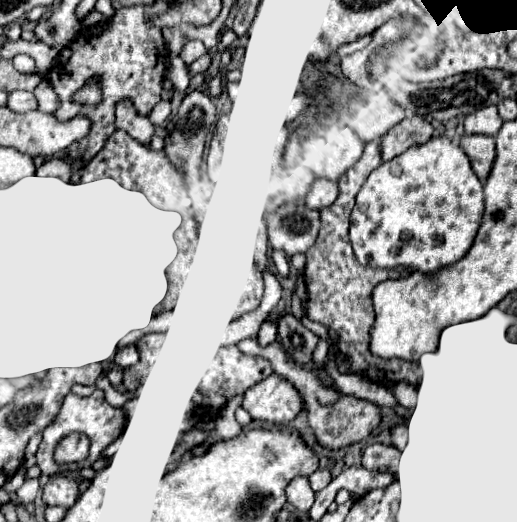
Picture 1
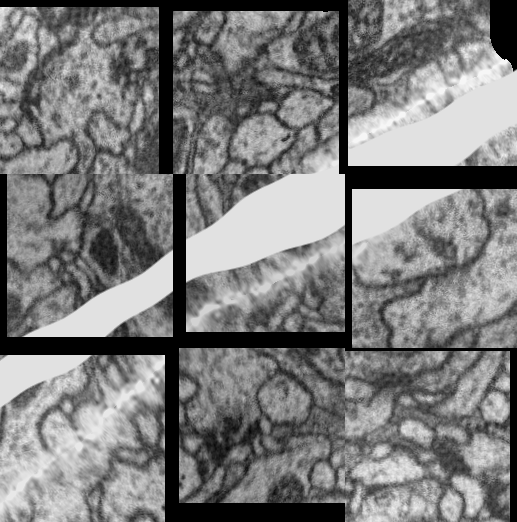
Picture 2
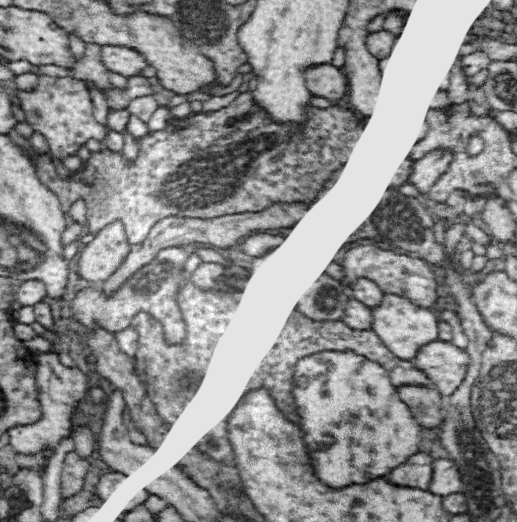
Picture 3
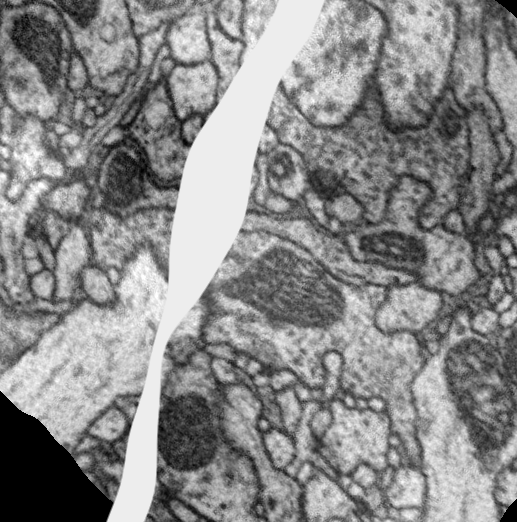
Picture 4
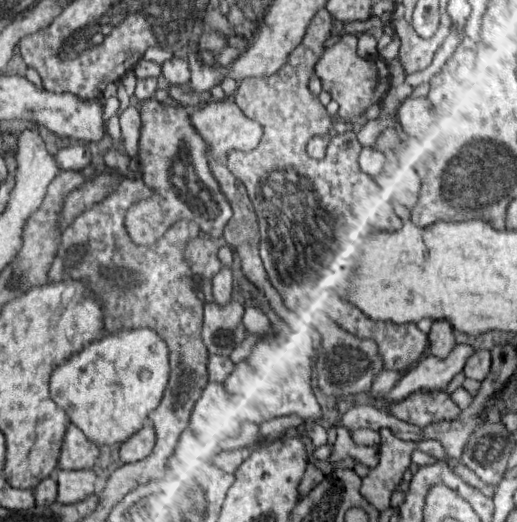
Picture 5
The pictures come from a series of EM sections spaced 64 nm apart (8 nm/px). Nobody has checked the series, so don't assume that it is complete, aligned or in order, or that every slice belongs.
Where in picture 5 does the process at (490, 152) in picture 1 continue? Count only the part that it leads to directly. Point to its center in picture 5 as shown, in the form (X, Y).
(77, 452)

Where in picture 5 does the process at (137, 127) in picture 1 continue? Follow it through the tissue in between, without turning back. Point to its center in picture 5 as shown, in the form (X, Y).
(423, 409)

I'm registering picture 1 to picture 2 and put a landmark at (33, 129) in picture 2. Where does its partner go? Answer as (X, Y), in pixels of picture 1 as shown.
(56, 95)

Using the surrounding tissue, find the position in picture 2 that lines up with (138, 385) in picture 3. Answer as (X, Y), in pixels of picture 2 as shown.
(398, 384)

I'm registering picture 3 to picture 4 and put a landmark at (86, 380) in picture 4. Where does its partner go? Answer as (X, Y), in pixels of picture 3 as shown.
(290, 1)

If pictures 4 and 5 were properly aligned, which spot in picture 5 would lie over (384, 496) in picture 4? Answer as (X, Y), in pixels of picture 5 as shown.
(370, 13)

